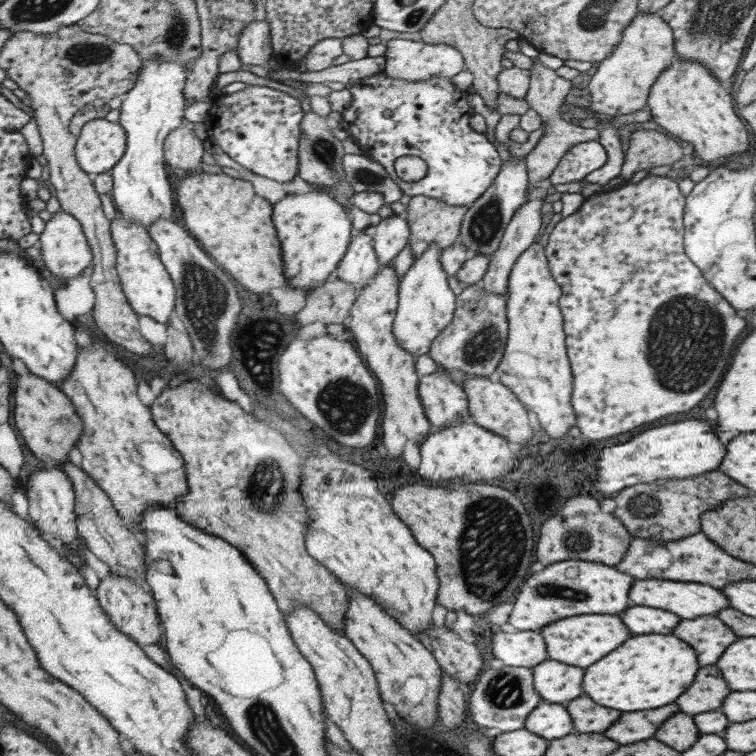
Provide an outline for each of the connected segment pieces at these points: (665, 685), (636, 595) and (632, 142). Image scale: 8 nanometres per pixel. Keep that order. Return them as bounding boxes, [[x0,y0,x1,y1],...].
[[581,634,695,712],[629,580,729,618],[618,129,683,179]]

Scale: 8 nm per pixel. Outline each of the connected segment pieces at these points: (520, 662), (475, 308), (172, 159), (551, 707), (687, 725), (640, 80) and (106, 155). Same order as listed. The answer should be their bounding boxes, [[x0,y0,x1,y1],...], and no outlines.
[[491,630,547,668],[428,283,507,377],[163,125,203,174],[523,701,571,738],[653,712,698,753],[587,11,674,116],[74,119,127,174]]

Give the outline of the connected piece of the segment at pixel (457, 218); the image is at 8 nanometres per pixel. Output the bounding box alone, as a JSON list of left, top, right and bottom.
[403,195,467,259]

